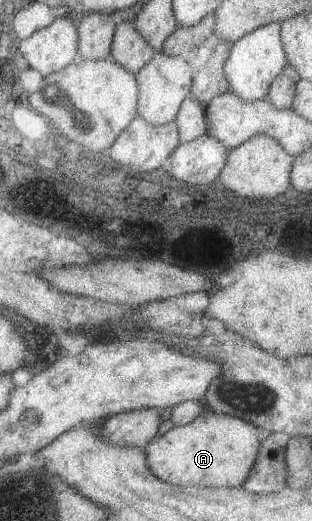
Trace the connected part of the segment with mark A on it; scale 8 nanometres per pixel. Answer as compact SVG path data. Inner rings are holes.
M205 408L191 424L173 426L145 451L151 470L162 481L184 487L242 488L258 463L266 435L252 422Z

